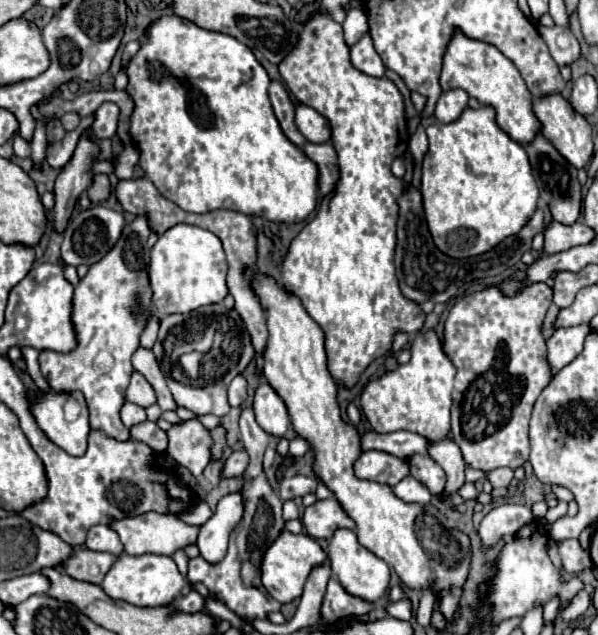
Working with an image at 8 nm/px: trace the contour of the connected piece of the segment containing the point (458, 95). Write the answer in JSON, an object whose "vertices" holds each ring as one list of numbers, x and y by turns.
{"vertices":[[463,89,445,91,445,93,439,97,439,101,437,101,435,117,437,117,441,123,453,123,453,121,459,119,459,115,467,109,467,101,469,101,469,95,467,95]]}

